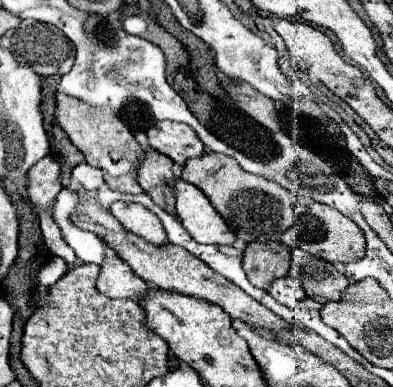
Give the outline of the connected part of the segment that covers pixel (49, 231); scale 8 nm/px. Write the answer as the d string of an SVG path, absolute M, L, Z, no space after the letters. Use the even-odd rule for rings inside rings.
M48 215L48 221L46 221L46 223L40 223L40 229L42 229L44 241L46 241L46 245L48 245L48 249L50 249L52 255L62 257L68 265L78 265L78 263L80 263L80 261L76 259L74 251L72 251L72 249L62 241L60 229L58 229L58 225L52 221L50 215Z

